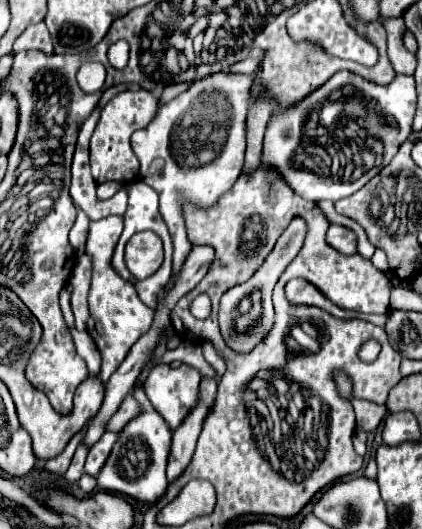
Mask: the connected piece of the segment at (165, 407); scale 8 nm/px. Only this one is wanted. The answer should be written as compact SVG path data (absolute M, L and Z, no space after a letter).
M190 365L156 367L146 379L144 393L152 407L164 417L170 429L176 429L198 399L200 373Z

